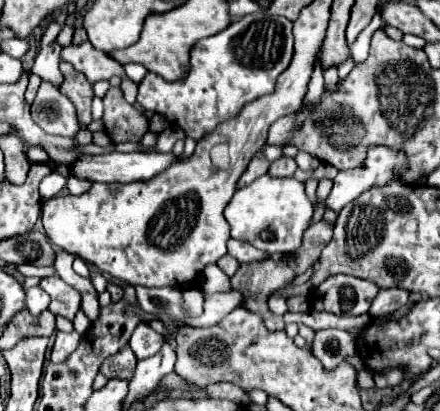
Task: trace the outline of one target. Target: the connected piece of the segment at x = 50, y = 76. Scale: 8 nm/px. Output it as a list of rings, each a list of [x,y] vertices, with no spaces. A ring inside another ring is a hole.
[[[57,22],[49,24],[49,28],[45,30],[45,34],[41,38],[41,52],[37,54],[35,64],[31,68],[31,72],[41,76],[43,82],[49,82],[49,84],[53,84],[57,88],[63,84],[63,74],[59,70],[61,46],[55,44],[55,38],[57,38],[59,30],[61,30],[61,26]]]

